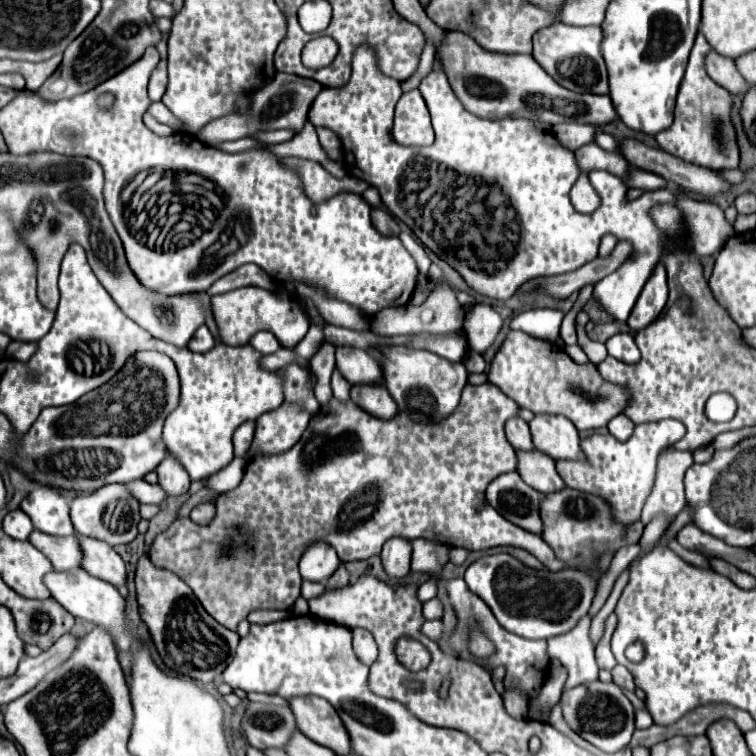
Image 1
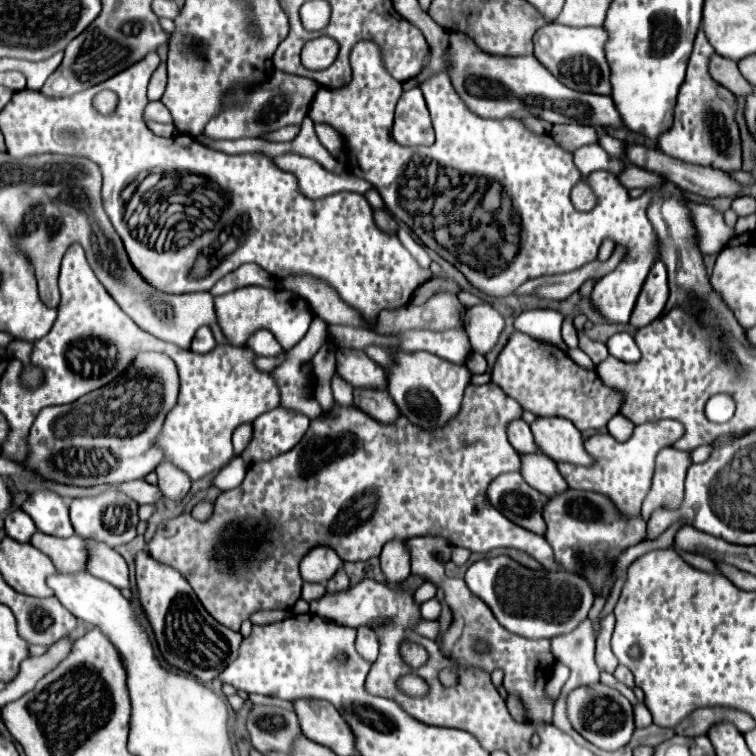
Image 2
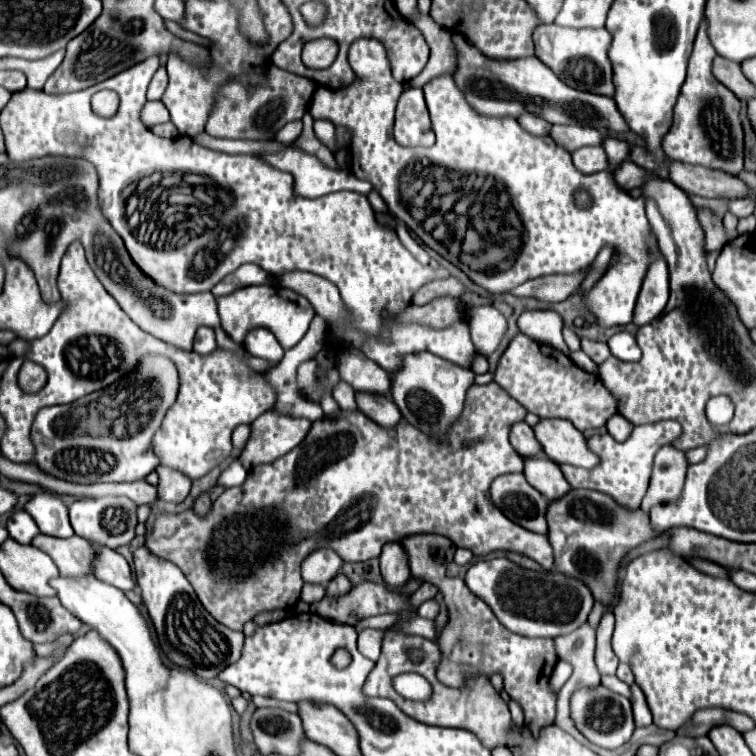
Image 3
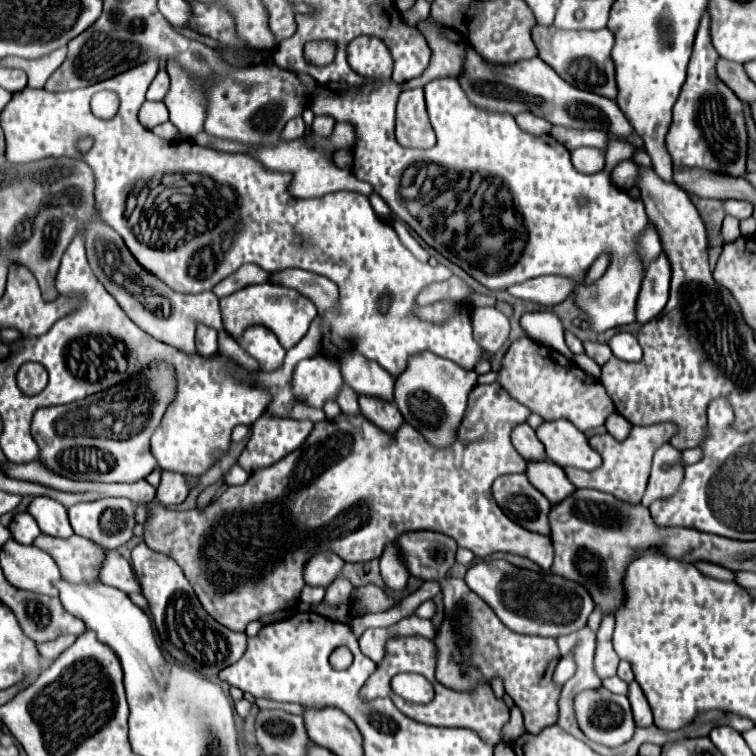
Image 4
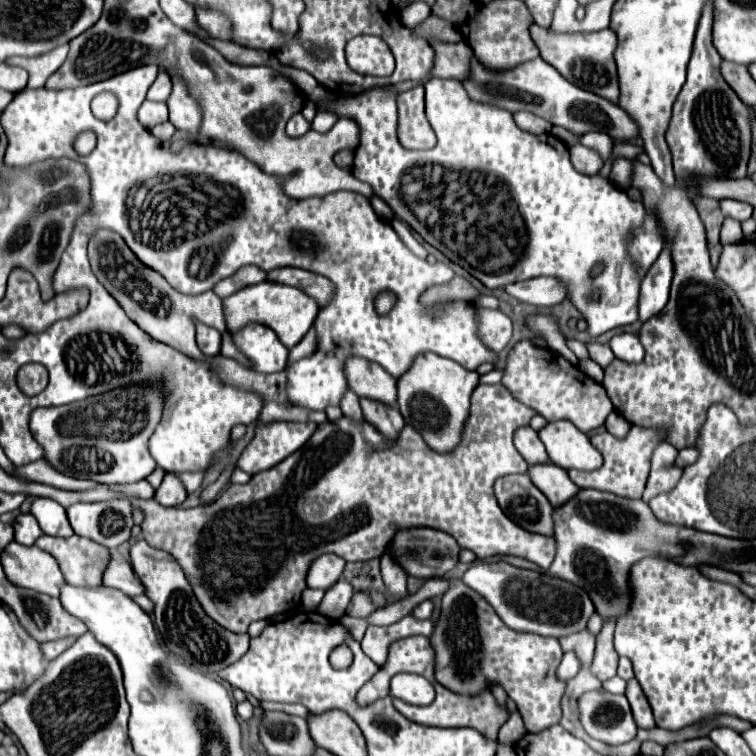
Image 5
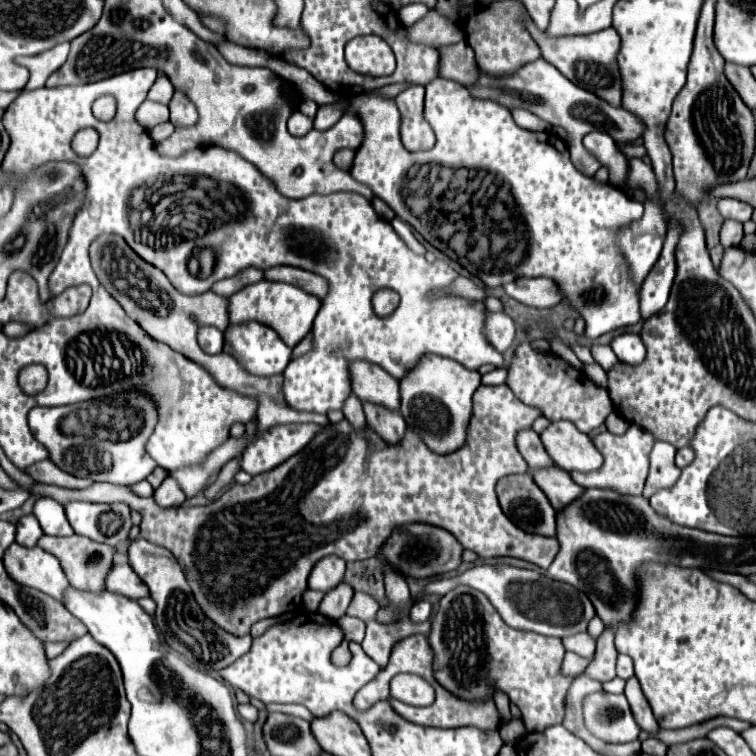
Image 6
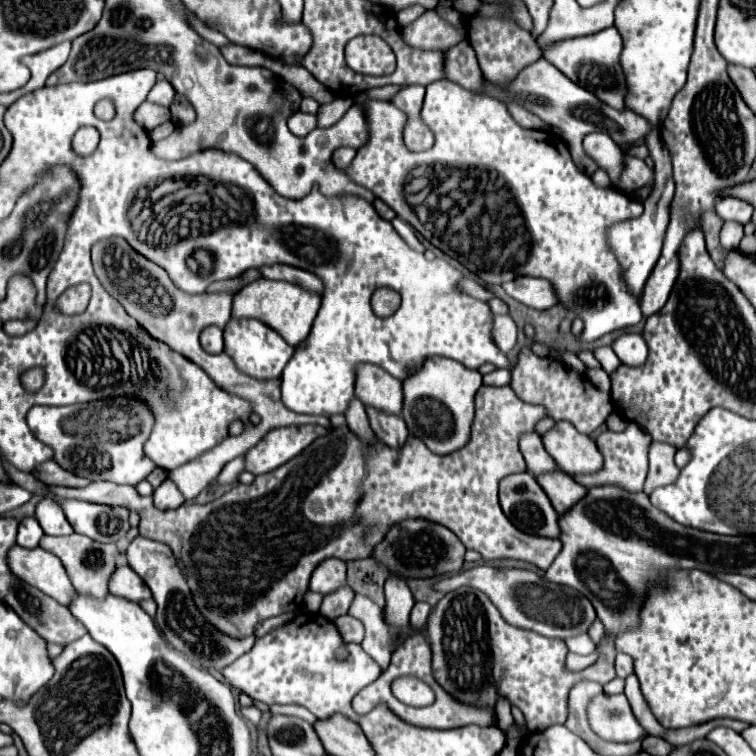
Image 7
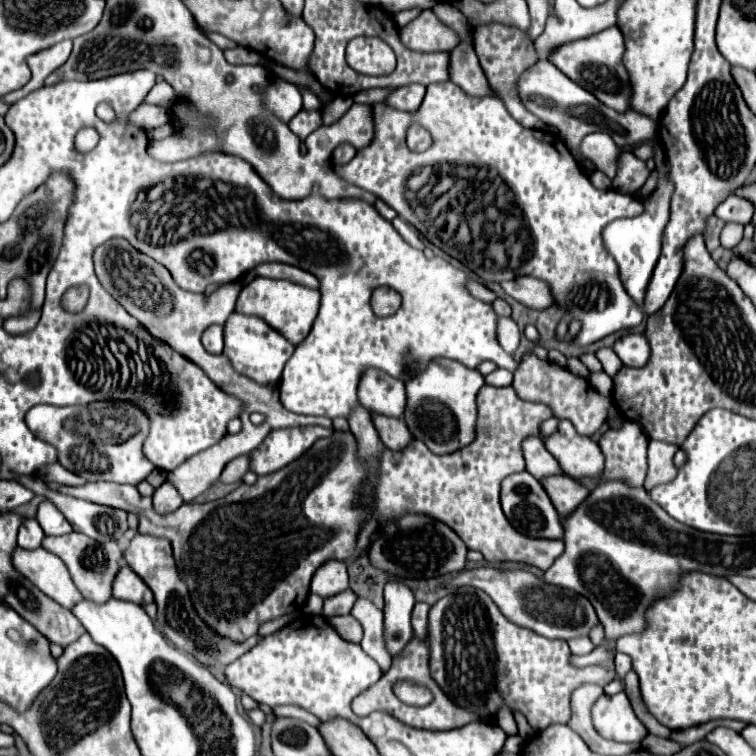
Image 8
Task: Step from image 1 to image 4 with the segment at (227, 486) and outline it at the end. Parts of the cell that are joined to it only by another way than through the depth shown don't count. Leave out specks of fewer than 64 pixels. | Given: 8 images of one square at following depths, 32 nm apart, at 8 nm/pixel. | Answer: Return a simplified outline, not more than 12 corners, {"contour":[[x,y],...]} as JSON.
{"contour":[[238,464],[228,470],[228,486],[244,484],[248,472]]}

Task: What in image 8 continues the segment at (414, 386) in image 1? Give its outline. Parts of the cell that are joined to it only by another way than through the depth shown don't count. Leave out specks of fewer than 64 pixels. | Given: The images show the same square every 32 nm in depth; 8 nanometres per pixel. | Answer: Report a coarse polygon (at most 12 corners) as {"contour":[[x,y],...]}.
{"contour":[[434,360],[406,382],[408,430],[434,454],[476,436],[478,370]]}

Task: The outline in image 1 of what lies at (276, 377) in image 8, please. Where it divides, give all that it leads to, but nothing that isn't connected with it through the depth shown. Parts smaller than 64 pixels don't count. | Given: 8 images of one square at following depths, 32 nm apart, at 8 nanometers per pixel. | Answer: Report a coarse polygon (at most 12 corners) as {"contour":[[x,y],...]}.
{"contour":[[256,332],[250,338],[254,350],[264,356],[280,350],[272,332]]}

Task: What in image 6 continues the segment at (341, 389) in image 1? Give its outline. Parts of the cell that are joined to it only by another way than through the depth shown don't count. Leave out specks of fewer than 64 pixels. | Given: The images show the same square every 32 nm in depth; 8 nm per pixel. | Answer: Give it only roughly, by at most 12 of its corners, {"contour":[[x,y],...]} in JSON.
{"contour":[[354,394],[344,404],[344,416],[354,430],[366,430],[362,402]]}

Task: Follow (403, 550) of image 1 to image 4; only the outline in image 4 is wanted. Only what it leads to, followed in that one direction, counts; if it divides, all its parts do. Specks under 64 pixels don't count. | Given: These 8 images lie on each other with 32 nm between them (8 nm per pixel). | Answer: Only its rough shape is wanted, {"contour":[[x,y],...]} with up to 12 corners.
{"contour":[[390,544],[380,556],[380,572],[390,592],[406,588],[408,570]]}

